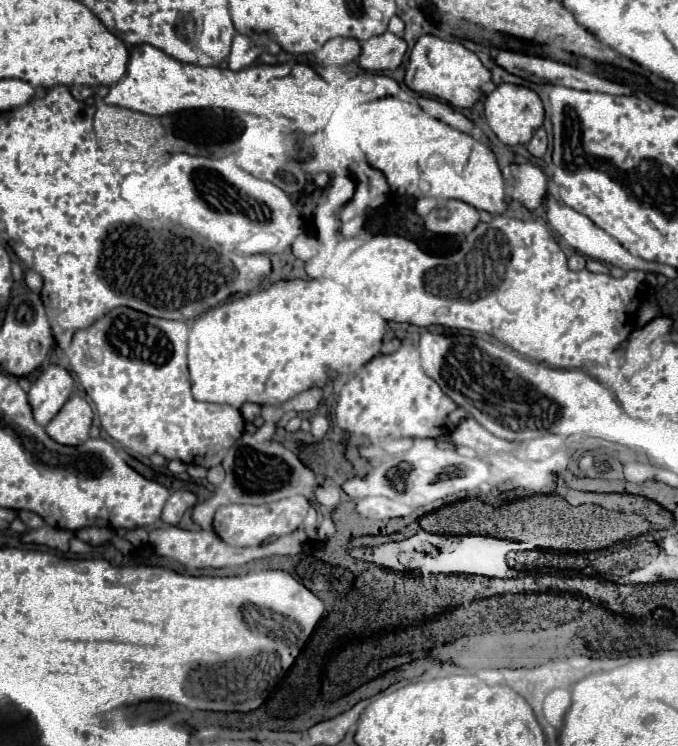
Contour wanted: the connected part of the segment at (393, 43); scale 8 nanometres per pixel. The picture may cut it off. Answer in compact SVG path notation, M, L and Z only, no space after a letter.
M390 31L370 37L362 41L362 53L358 57L358 65L364 71L388 71L396 69L402 63L402 57L408 49L406 41Z

